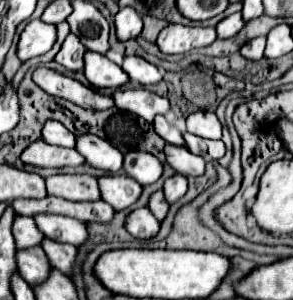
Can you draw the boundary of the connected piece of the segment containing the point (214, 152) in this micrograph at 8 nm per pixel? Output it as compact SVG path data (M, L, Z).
M187 130L183 132L183 140L185 140L185 148L193 154L199 154L201 158L205 158L205 162L215 162L225 154L225 144L223 140L207 140L207 138L199 138L189 134Z

